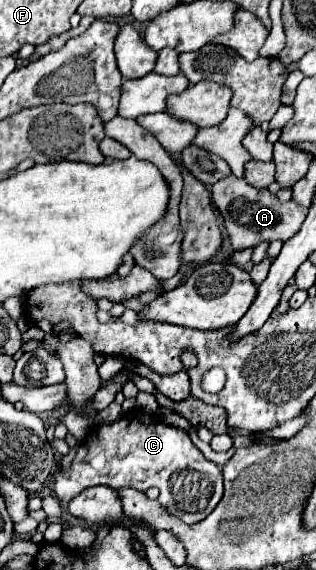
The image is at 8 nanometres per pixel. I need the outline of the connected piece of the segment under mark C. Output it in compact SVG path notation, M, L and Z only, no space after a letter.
M140 408L124 412L120 420L102 424L86 436L70 468L54 474L54 494L60 502L68 504L82 490L98 486L98 482L108 482L104 486L114 490L136 488L140 492L156 486L160 490L160 504L186 524L204 520L222 498L220 468L204 458L184 430L168 426Z

